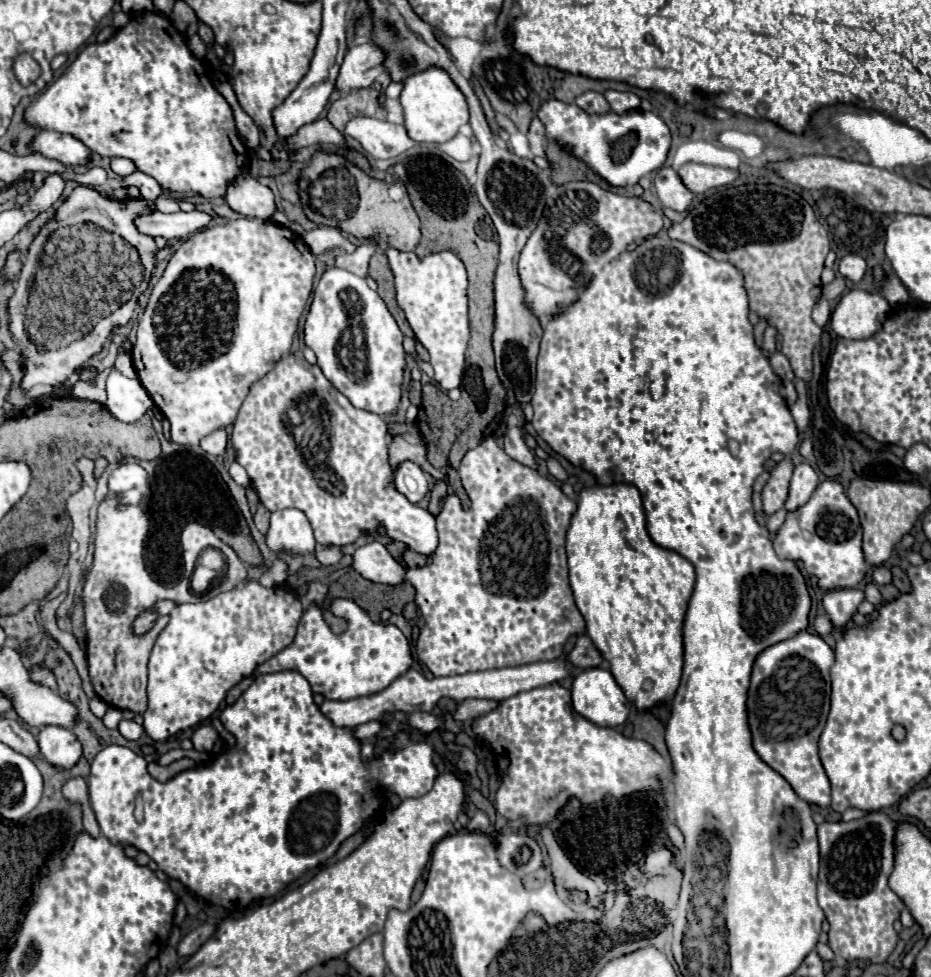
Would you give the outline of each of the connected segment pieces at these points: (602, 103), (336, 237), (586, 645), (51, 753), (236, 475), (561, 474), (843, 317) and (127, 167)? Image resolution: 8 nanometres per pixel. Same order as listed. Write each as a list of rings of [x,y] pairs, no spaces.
[[[592,90],[580,94],[580,96],[576,98],[576,104],[578,104],[582,110],[586,110],[588,114],[602,114],[602,112],[608,112],[608,110],[610,110],[606,98],[604,98],[600,92],[592,92]]]
[[[322,226],[322,228],[318,228],[318,230],[306,232],[304,242],[308,244],[308,248],[310,248],[314,254],[320,254],[320,252],[324,252],[324,250],[344,248],[348,240],[342,236],[342,232],[340,232],[338,228]]]
[[[580,636],[576,640],[576,646],[574,650],[566,656],[566,660],[570,664],[574,664],[576,670],[586,670],[586,668],[592,668],[592,666],[602,666],[604,664],[604,658],[602,654],[596,650],[596,646],[592,644],[592,640],[588,636]]]
[[[44,726],[38,734],[38,746],[44,760],[58,770],[68,770],[82,758],[82,744],[74,732],[60,726]]]
[[[232,462],[232,464],[230,464],[230,476],[232,476],[232,480],[234,480],[236,484],[240,484],[240,486],[248,488],[250,478],[248,478],[248,474],[244,472],[244,468],[242,468],[240,464],[236,464],[236,462]]]
[[[549,455],[548,459],[546,460],[546,464],[549,474],[555,477],[558,482],[563,483],[567,481],[569,476],[556,458]]]
[[[850,290],[834,308],[830,326],[842,338],[864,340],[882,328],[890,308],[892,306],[882,294],[868,290]]]
[[[112,158],[110,168],[118,176],[130,176],[136,172],[136,164],[132,164],[132,160],[128,160],[128,158]]]

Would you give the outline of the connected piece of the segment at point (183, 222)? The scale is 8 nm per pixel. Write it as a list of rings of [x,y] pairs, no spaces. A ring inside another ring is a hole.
[[[152,210],[152,214],[140,216],[136,220],[136,226],[140,232],[150,236],[164,236],[166,240],[180,240],[188,238],[194,232],[208,226],[212,216],[202,210],[192,212],[176,212],[176,214],[162,214],[158,210]]]

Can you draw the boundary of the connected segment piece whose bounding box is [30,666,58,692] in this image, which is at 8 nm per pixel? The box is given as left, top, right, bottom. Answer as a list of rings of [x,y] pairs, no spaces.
[[[36,666],[36,668],[30,672],[30,676],[32,676],[32,680],[36,680],[36,682],[40,682],[40,684],[46,684],[46,686],[52,688],[54,692],[58,690],[56,678],[54,678],[54,674],[52,674],[50,668],[46,668],[46,666]]]

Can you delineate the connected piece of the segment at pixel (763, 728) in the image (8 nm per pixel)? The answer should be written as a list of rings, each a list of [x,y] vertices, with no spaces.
[[[800,632],[794,638],[778,642],[766,648],[754,662],[750,698],[748,698],[748,718],[750,730],[754,738],[754,750],[758,756],[774,768],[780,776],[788,780],[794,792],[820,808],[828,808],[830,804],[830,782],[818,758],[818,738],[824,730],[828,708],[830,708],[830,668],[834,664],[832,648],[812,632]]]

